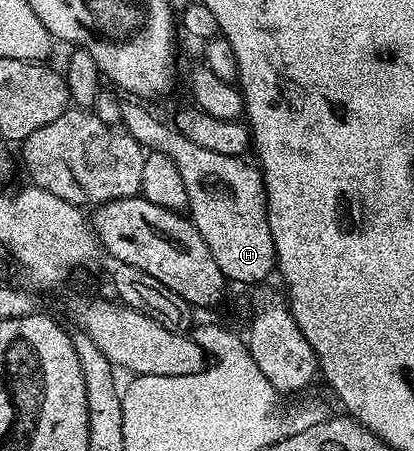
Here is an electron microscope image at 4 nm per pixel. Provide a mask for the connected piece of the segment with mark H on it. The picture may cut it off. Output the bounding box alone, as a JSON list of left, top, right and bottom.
[120,98,276,286]

